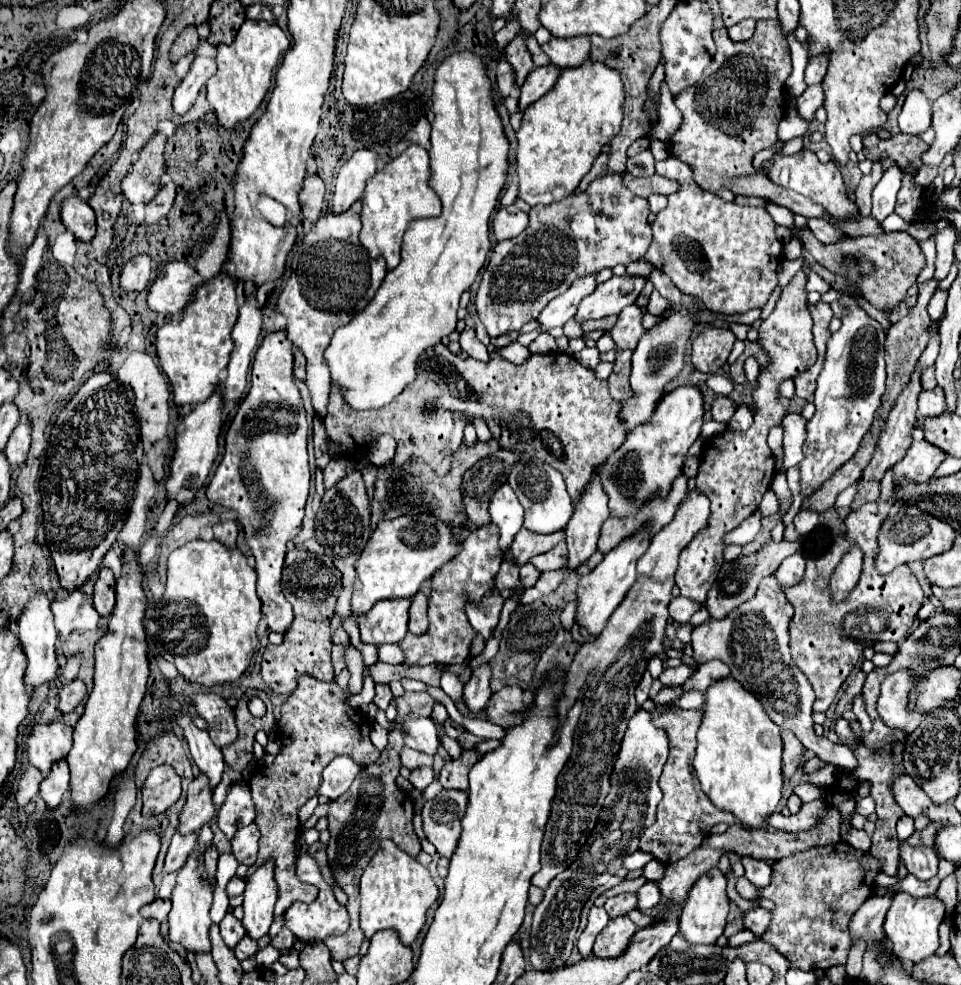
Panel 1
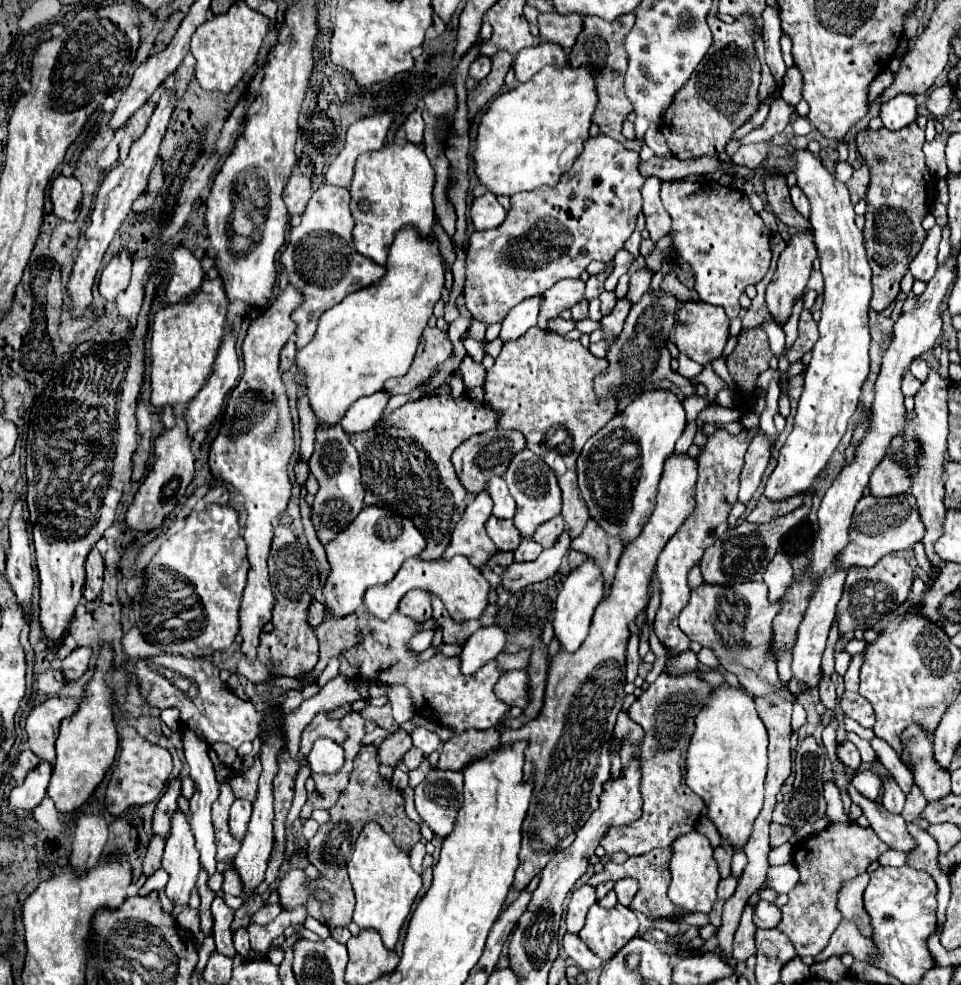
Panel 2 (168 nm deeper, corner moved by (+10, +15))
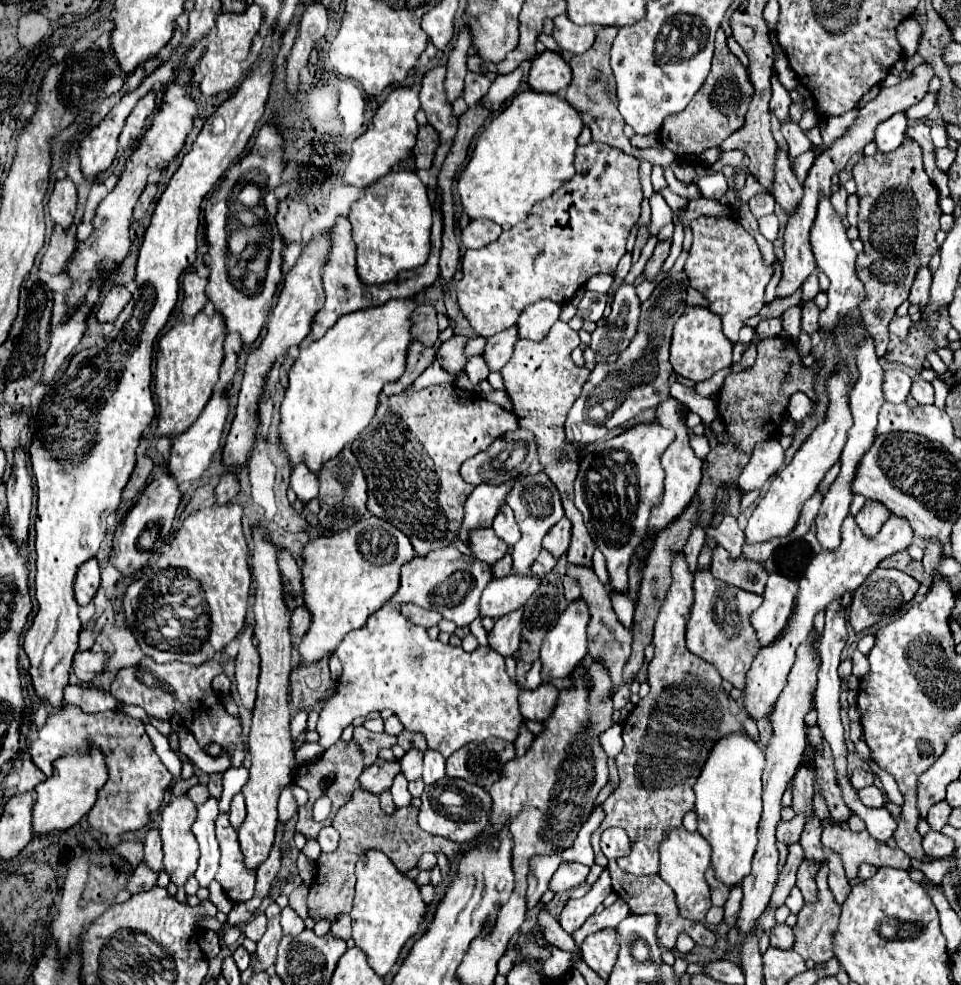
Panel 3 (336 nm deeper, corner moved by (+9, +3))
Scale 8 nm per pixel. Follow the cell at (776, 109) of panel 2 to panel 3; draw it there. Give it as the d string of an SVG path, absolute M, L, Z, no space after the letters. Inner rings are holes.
M727 151L721 155L721 159L709 167L709 173L715 173L719 169L723 169L725 165L731 165L735 169L739 169L743 165L743 159L745 159L745 153L739 153L739 151Z

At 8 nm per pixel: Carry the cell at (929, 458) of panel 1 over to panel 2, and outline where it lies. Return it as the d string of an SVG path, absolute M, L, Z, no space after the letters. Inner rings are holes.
M890 457L882 459L876 465L876 469L868 481L872 497L894 497L894 495L906 493L910 489L910 485L912 485L910 475L904 469L898 469L898 465L894 465L894 461L890 461Z

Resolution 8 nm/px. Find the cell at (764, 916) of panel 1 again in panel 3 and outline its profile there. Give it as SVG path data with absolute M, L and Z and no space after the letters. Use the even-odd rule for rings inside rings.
M777 923L771 929L769 937L771 937L771 945L777 949L791 949L791 945L793 945L793 931L785 923Z

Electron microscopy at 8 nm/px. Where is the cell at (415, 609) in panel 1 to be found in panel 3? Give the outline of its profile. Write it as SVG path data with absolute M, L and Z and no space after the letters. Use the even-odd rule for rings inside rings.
M411 603L403 605L403 607L401 607L401 613L403 613L411 623L421 625L421 627L425 627L425 629L435 627L435 625L443 619L443 617L439 617L439 613L427 611L427 609L423 609L423 607L415 607L415 605L411 605Z

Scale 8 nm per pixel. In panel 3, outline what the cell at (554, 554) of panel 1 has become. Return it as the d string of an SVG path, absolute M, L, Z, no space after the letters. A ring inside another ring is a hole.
M563 517L543 539L543 549L549 551L555 559L563 557L567 553L569 547L569 539L571 539L571 523L567 517Z

